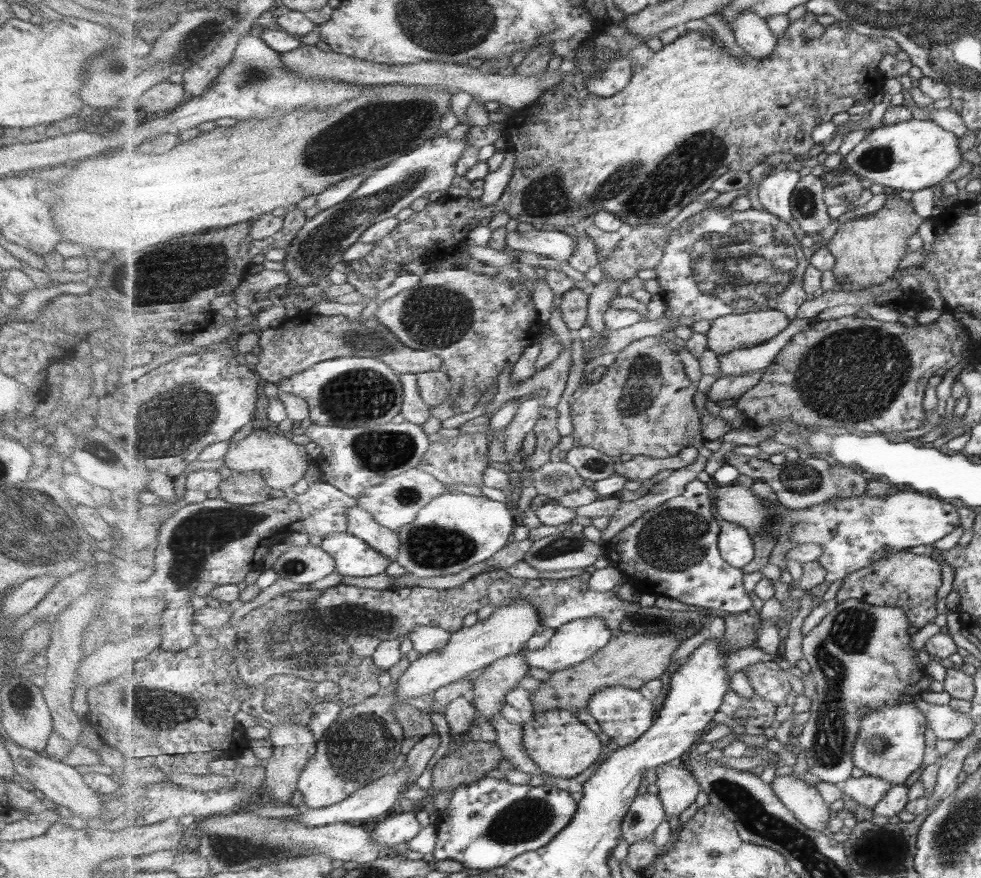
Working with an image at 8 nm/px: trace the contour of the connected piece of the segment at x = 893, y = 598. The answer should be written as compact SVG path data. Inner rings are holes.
M909 550L883 554L883 559L867 569L849 574L839 590L836 601L858 599L875 606L898 607L907 612L912 626L918 629L933 622L937 612L937 590L941 588L941 564L930 553L917 556Z

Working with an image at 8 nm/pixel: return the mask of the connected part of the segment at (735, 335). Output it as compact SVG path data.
M758 310L747 314L730 314L711 322L706 332L708 348L718 356L737 349L753 349L765 344L791 324L782 310Z

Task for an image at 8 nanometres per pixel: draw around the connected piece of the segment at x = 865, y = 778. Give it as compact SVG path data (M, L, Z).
M863 775L859 778L851 777L841 784L841 790L852 800L865 807L874 809L890 792L891 782L876 776Z

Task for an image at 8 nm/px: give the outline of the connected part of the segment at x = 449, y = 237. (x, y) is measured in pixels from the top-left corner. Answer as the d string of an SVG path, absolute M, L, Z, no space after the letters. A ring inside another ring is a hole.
M806 12L800 19L790 23L789 28L784 32L782 38L779 39L776 49L771 56L765 58L753 58L746 53L740 57L729 55L728 51L720 44L713 34L705 34L704 32L681 31L680 36L673 41L663 46L657 52L651 50L645 41L630 33L625 21L619 25L608 24L603 31L594 39L594 59L590 61L579 62L578 57L573 56L573 62L577 66L577 70L564 74L564 80L561 84L555 86L551 90L547 90L541 98L533 105L516 110L505 122L504 136L513 143L515 147L515 172L513 172L512 182L509 182L507 190L501 195L497 203L490 204L483 208L482 200L470 198L450 197L432 197L431 203L421 212L414 212L409 218L401 221L400 224L388 234L385 238L379 240L375 247L363 258L362 263L367 263L371 266L381 266L386 263L409 264L413 260L427 259L433 263L436 261L445 261L449 255L455 256L458 250L462 249L465 244L465 230L473 230L478 226L487 227L487 221L495 218L498 212L507 213L510 219L517 220L519 223L529 223L534 229L539 231L562 231L567 226L579 227L583 219L591 218L597 212L611 212L619 218L623 223L631 225L633 228L639 225L667 225L671 222L685 206L689 206L691 202L700 200L701 194L712 188L714 182L721 178L726 172L733 170L742 170L749 172L751 168L755 168L758 164L765 163L767 156L773 153L790 153L798 157L802 154L807 154L809 150L815 148L815 142L812 138L812 133L815 127L821 123L830 122L835 114L846 112L855 106L855 102L865 97L872 97L875 94L884 93L887 79L883 74L879 74L877 66L881 64L881 60L885 58L885 54L897 56L901 52L901 45L893 38L888 36L865 36L853 30L847 22L837 22L831 26L825 26L818 23L818 18L813 12ZM627 57L632 62L632 70L634 71L631 83L625 89L613 97L603 98L598 95L591 94L587 89L587 83L591 80L590 74L593 69L599 72L608 67L612 58L620 59Z

